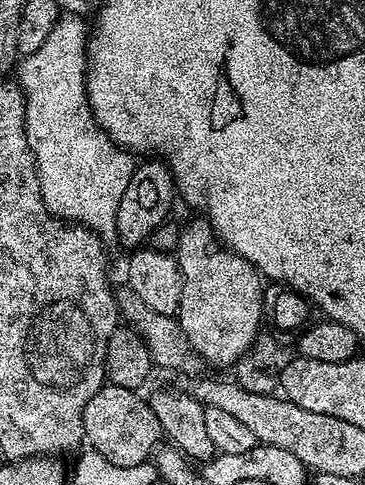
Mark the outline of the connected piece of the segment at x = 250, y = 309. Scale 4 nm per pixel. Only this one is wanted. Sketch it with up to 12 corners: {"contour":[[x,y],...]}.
{"contour":[[207,219],[184,223],[177,319],[230,369],[264,327],[265,280]]}

